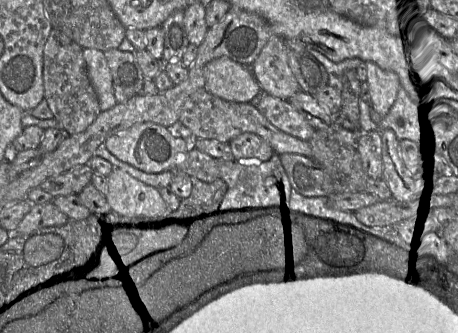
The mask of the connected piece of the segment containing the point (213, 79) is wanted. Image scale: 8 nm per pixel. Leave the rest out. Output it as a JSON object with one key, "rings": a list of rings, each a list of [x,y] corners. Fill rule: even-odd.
{"rings":[[[227,57],[210,61],[204,73],[204,89],[223,100],[255,103],[263,93],[251,71],[251,66],[239,64]]]}

